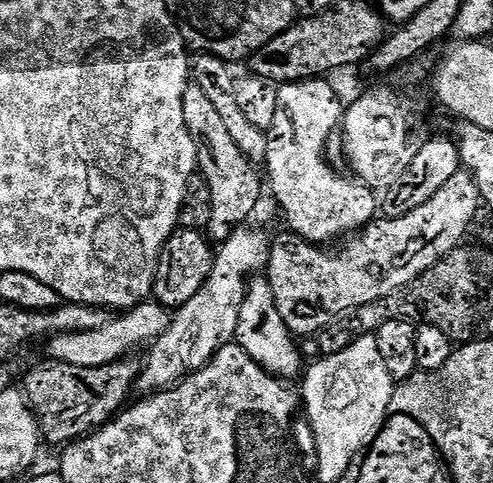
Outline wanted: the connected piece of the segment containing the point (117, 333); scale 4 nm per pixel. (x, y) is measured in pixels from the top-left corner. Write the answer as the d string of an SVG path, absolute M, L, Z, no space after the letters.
M155 301L137 303L135 307L125 310L121 319L109 318L106 325L89 331L54 335L47 340L47 358L53 363L82 365L83 367L101 367L117 363L118 360L131 356L135 347L147 348L169 330L170 315L165 308Z

